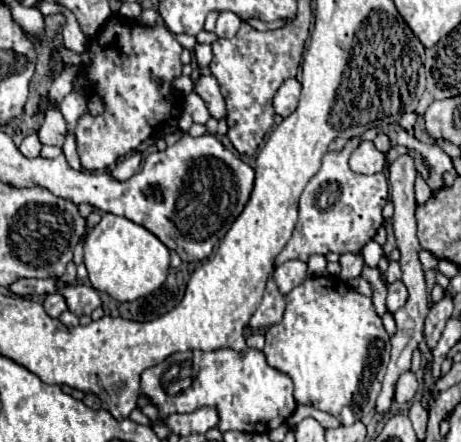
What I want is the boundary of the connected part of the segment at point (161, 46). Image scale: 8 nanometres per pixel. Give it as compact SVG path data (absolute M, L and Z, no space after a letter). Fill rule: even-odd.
M111 17L101 33L89 43L89 51L83 57L75 55L69 49L55 53L55 59L83 67L81 77L77 77L75 89L93 85L95 91L103 93L103 101L107 105L103 115L91 117L89 113L85 113L77 123L77 149L85 171L109 171L121 157L129 155L139 147L141 141L145 141L153 133L157 121L161 127L161 113L165 113L165 123L169 119L177 119L179 99L171 101L167 97L175 97L169 89L169 83L173 77L181 75L181 51L183 47L163 23L151 29L139 23L131 25L119 17ZM155 77L161 79L163 85L157 85L153 81Z

